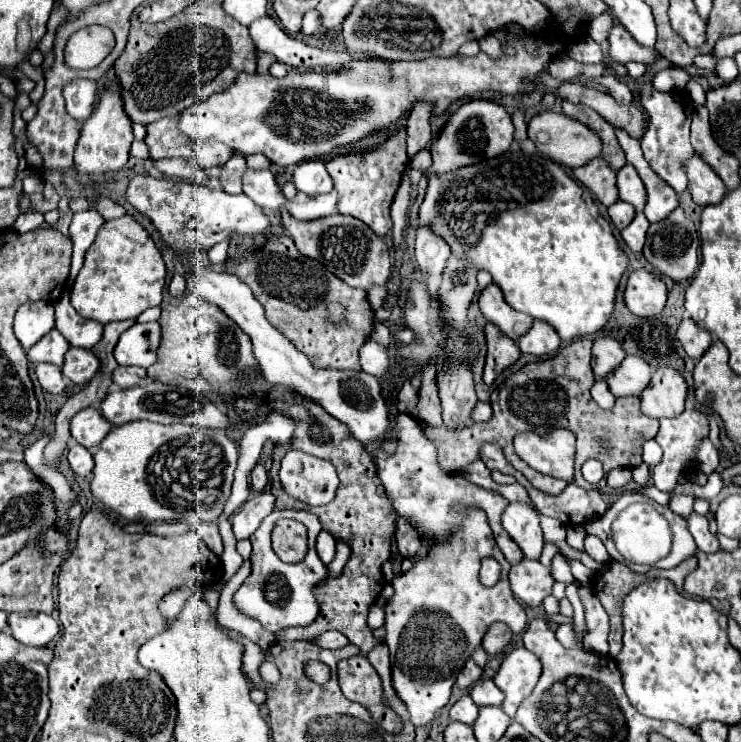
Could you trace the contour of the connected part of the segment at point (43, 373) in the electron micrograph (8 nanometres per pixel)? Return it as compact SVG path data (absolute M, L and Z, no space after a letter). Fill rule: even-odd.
M36 364L36 376L38 376L38 382L42 384L42 388L52 394L62 394L66 388L62 370L54 364Z

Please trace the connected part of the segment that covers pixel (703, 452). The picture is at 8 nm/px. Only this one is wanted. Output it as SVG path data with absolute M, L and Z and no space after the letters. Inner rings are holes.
M710 438L702 440L702 446L696 456L696 468L706 476L710 476L718 468L718 464L720 464L720 456L718 456L718 450L712 446Z

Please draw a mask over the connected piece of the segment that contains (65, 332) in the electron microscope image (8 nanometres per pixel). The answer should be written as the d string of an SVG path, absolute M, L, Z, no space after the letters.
M61 297L54 304L55 328L76 348L92 348L102 338L102 324L78 316L69 297Z

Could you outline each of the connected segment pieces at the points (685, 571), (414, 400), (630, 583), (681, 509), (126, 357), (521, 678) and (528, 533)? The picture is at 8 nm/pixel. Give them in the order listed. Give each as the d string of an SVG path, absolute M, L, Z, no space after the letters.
M690 556L690 558L686 558L684 562L680 562L676 568L672 568L672 570L660 570L658 572L658 576L662 576L662 578L668 578L668 580L672 580L674 582L674 586L676 586L676 590L686 597L694 598L693 596L688 595L682 590L682 584L684 584L684 579L694 568L698 566L698 560L696 560L696 556Z
M404 375L404 383L398 392L398 410L400 413L407 413L416 407L419 400L417 390L410 384L408 376Z
M610 562L610 566L598 574L592 582L592 590L600 598L604 610L610 616L610 632L608 637L609 654L616 656L622 648L622 604L624 598L646 580L644 574L632 572L626 564Z
M674 496L670 502L670 508L672 512L680 514L682 518L688 518L692 514L692 504L694 504L692 496Z
M148 322L148 324L134 324L126 332L122 332L114 356L118 364L124 366L142 366L148 368L156 362L156 350L160 344L160 324Z
M514 648L502 662L494 676L494 684L506 694L502 710L512 718L516 708L524 698L530 696L538 678L542 674L542 664L536 654L526 648Z
M510 502L502 512L502 526L512 536L512 540L520 544L524 556L532 560L540 558L544 538L538 512L530 502Z

